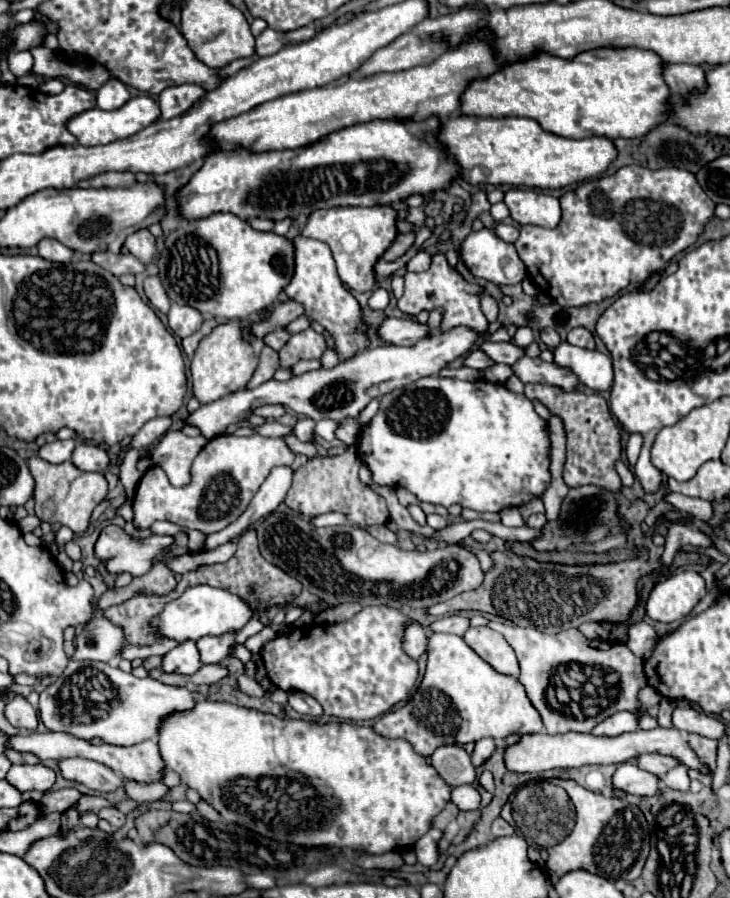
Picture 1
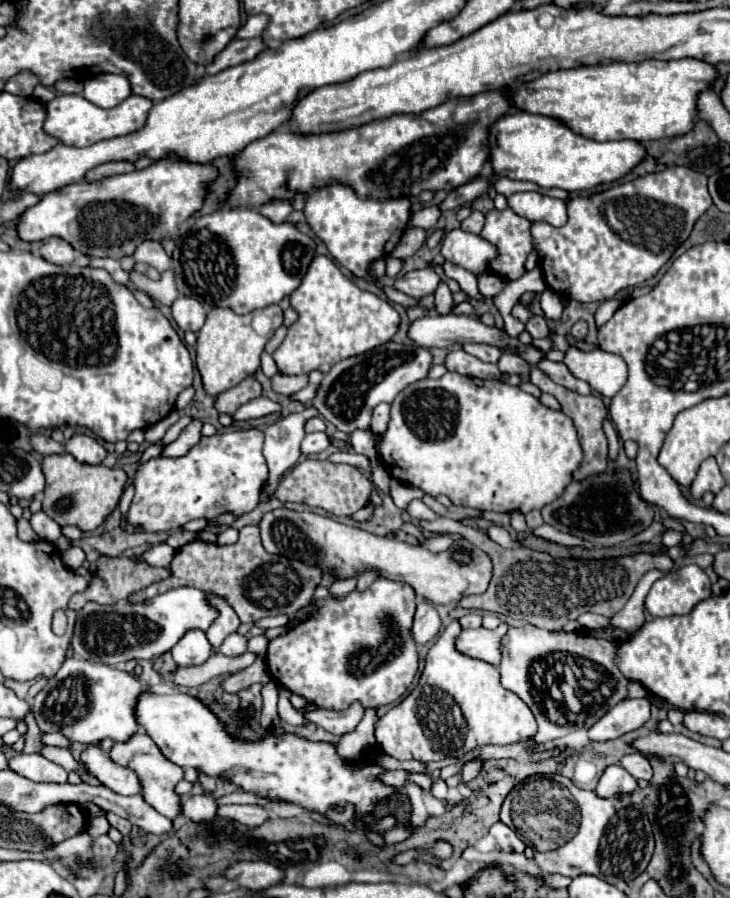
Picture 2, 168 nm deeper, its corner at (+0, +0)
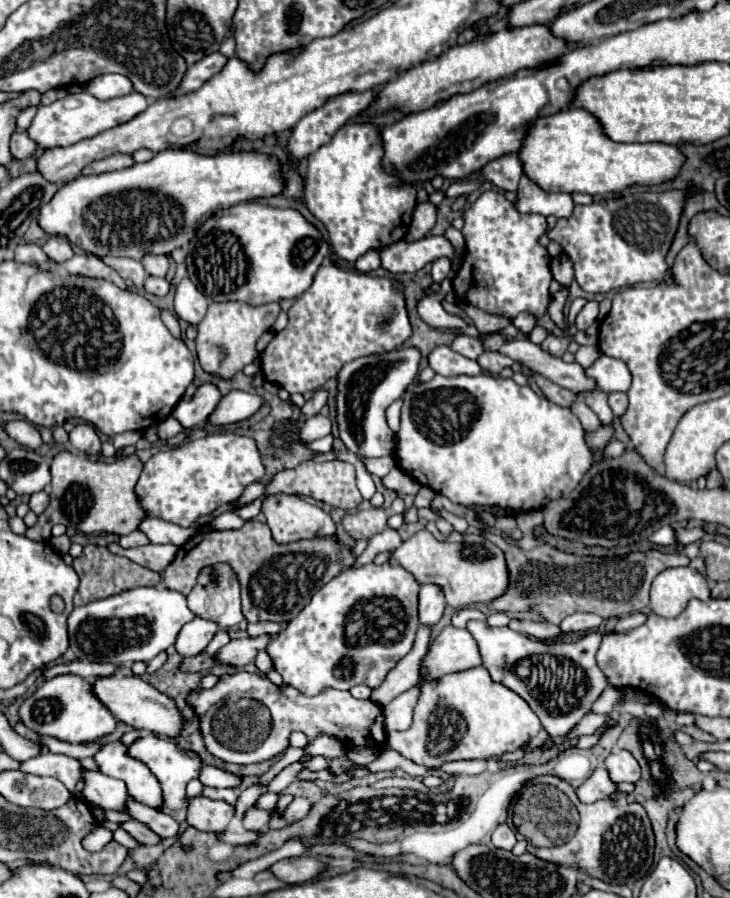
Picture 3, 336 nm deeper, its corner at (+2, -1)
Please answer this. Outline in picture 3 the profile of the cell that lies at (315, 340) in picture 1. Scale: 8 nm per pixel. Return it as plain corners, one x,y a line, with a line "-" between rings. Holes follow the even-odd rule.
324,263
324,265
318,269
318,273
316,273
316,277
314,277
314,283
310,285
308,291
304,291
304,293
296,299
296,303
294,303
294,305
290,307
290,311
288,311
288,317
290,317
288,325
286,325
280,333
274,335
274,339
268,343
268,347
266,347
264,353
260,355
260,367
262,367
264,379
270,381
270,383
274,383
274,385
278,385
278,387
282,387
282,389
286,389
288,393
302,393
302,395
304,395
304,393
316,391
316,389
320,389
328,379
336,377
338,371
340,371
346,363
350,363
350,361
354,361
354,359
358,359
358,357
376,355
376,353
380,355
380,353
394,351
394,349
398,349
400,345
404,345
404,341
412,335
412,327
410,327
410,321
408,321
408,311
406,311
406,301
404,301
404,289
402,289
402,285
400,285
396,279
378,277
378,275
370,275
370,273
358,273
358,271
344,271
344,269
340,269
340,267
332,265
332,263

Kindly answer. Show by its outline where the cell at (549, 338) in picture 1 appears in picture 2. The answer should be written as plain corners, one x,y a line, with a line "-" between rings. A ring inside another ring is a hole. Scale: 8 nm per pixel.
532,316
532,318
526,322
526,330
530,332
532,338
548,338
548,336
550,336
548,322
546,322
544,316

